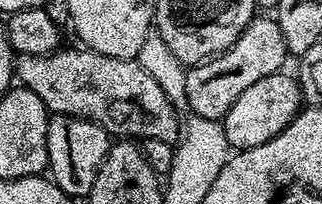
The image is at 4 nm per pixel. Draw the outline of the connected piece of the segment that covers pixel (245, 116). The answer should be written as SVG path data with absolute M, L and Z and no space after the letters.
M280 71L273 75L265 75L253 83L237 98L237 103L229 107L229 111L221 122L225 135L229 139L232 150L252 149L278 133L283 133L285 127L301 111L304 104L303 92L299 90L299 82L287 71Z

